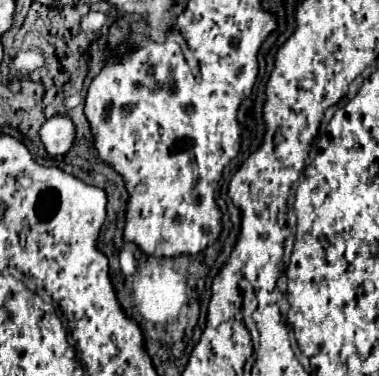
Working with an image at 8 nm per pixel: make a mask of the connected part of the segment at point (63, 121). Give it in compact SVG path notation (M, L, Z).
M54 115L40 129L40 139L50 155L66 153L72 147L74 137L76 127L68 115Z

